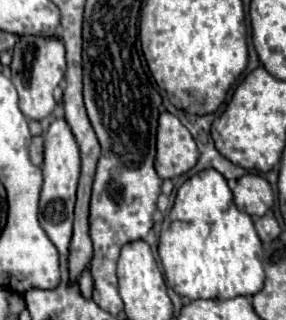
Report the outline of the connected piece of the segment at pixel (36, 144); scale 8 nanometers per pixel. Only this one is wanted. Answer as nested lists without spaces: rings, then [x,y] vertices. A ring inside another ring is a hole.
[[[40,135],[32,137],[32,143],[30,143],[30,161],[34,165],[42,165],[42,137]]]

